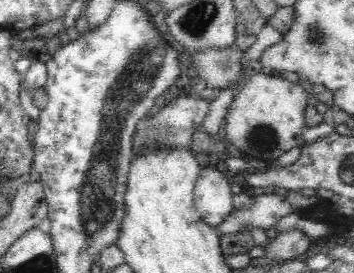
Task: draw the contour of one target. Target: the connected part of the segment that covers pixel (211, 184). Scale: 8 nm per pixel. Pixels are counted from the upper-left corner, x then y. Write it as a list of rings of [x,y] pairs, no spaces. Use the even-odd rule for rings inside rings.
[[[202,160],[203,167],[194,187],[194,202],[200,218],[215,228],[232,210],[232,191],[220,166]]]

